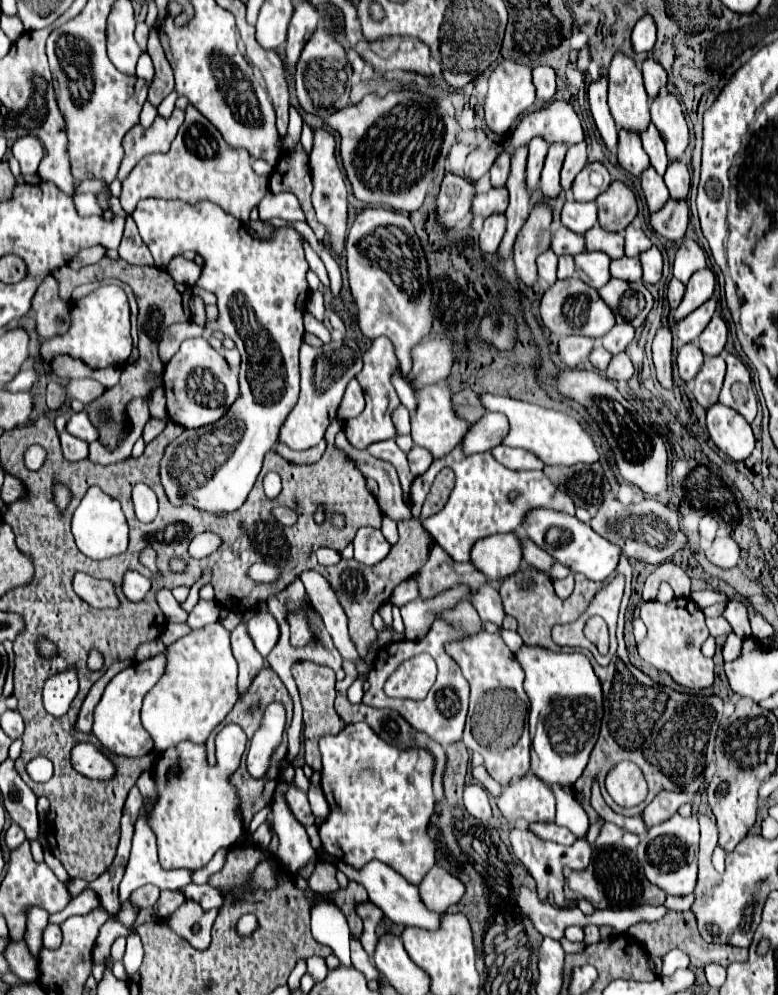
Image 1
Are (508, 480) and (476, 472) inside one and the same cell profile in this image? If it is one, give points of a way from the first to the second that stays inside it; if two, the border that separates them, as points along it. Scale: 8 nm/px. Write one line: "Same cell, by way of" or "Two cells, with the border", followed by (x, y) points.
Same cell, by way of (503, 473), (495, 477)

